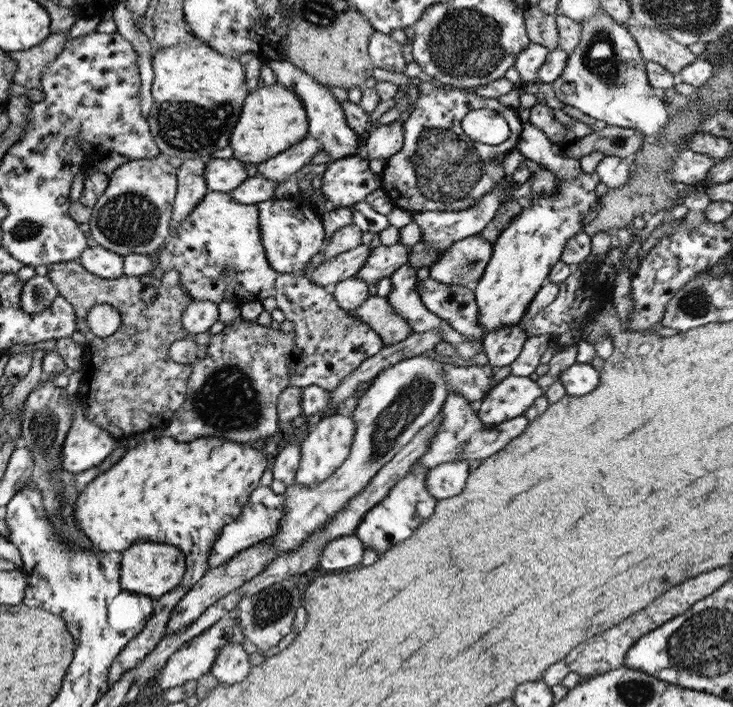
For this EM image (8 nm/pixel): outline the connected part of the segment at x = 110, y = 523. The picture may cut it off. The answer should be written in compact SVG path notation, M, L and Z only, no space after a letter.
M162 434L151 441L138 443L128 448L128 452L110 469L97 475L77 496L76 521L80 531L94 543L101 552L122 552L137 543L159 543L176 546L186 554L187 570L182 582L168 594L153 600L153 615L144 625L142 632L130 640L114 659L109 670L109 685L112 686L122 675L136 668L150 654L166 633L167 622L178 601L200 581L208 571L207 560L221 532L228 524L237 520L247 504L252 491L260 485L268 460L262 450L254 449L250 443L236 442L204 436L188 442L180 442Z

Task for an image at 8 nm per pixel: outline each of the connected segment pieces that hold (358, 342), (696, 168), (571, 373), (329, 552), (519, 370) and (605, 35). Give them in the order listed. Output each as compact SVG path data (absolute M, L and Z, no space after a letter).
M208 191L198 204L189 212L186 218L175 228L175 233L169 234L164 246L153 252L151 259L155 262L153 274L162 276L176 268L179 274L179 284L185 289L192 300L212 301L216 305L230 301L238 308L244 304L262 303L266 298L276 298L278 310L284 313L285 320L294 323L295 346L287 360L289 384L302 387L316 385L324 390L336 390L345 386L341 382L353 373L364 360L378 354L386 346L383 338L370 328L353 312L343 310L338 306L334 295L326 292L323 286L314 284L307 275L282 274L276 272L268 262L265 248L261 241L258 207L255 204L240 204L228 193Z
M687 148L672 158L672 167L666 171L666 176L674 182L695 184L701 180L707 181L708 173L714 165L716 159Z
M574 362L560 372L559 381L565 386L568 396L584 396L591 393L600 384L600 373L590 363Z
M355 535L337 537L322 549L318 568L330 572L358 568L362 563L364 551L364 544Z
M550 334L527 337L518 358L510 364L510 374L529 377L540 364L540 358L543 353L548 347L551 347L553 343L552 335Z
M597 12L590 21L586 21L586 23L582 23L582 37L578 47L568 56L568 62L566 62L566 68L564 68L564 72L557 76L554 79L554 84L552 84L552 90L554 90L554 94L556 98L564 105L572 106L578 110L581 110L586 116L590 118L595 118L596 120L602 120L602 122L606 122L608 126L619 126L620 128L632 128L639 130L645 137L652 137L655 142L658 139L663 137L663 130L667 127L669 123L670 112L666 109L666 106L660 98L660 93L654 90L654 88L650 85L648 77L647 77L647 62L642 59L642 55L640 55L640 48L636 45L636 41L634 41L634 37L626 31L626 27L624 24L616 23L612 17L606 12Z

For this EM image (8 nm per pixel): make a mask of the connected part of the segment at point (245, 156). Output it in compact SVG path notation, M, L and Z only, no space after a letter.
M276 82L268 88L250 91L243 103L242 112L235 129L231 132L229 145L234 159L243 164L262 164L280 152L288 150L309 134L309 122L300 97L294 89Z

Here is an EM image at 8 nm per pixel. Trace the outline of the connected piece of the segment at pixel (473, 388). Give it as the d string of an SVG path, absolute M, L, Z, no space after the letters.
M483 360L467 366L445 364L445 381L449 391L461 394L471 402L487 394L494 374L495 369Z

